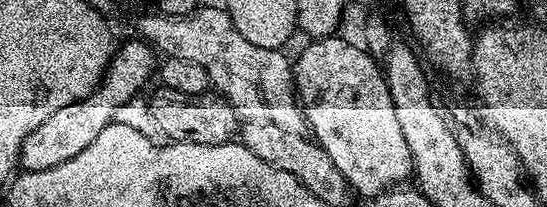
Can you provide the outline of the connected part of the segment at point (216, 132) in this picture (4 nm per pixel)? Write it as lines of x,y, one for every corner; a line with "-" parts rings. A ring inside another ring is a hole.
161,86
148,96
154,128
162,131
167,141
180,144
229,144
239,135
240,121
236,110
219,94
185,96

